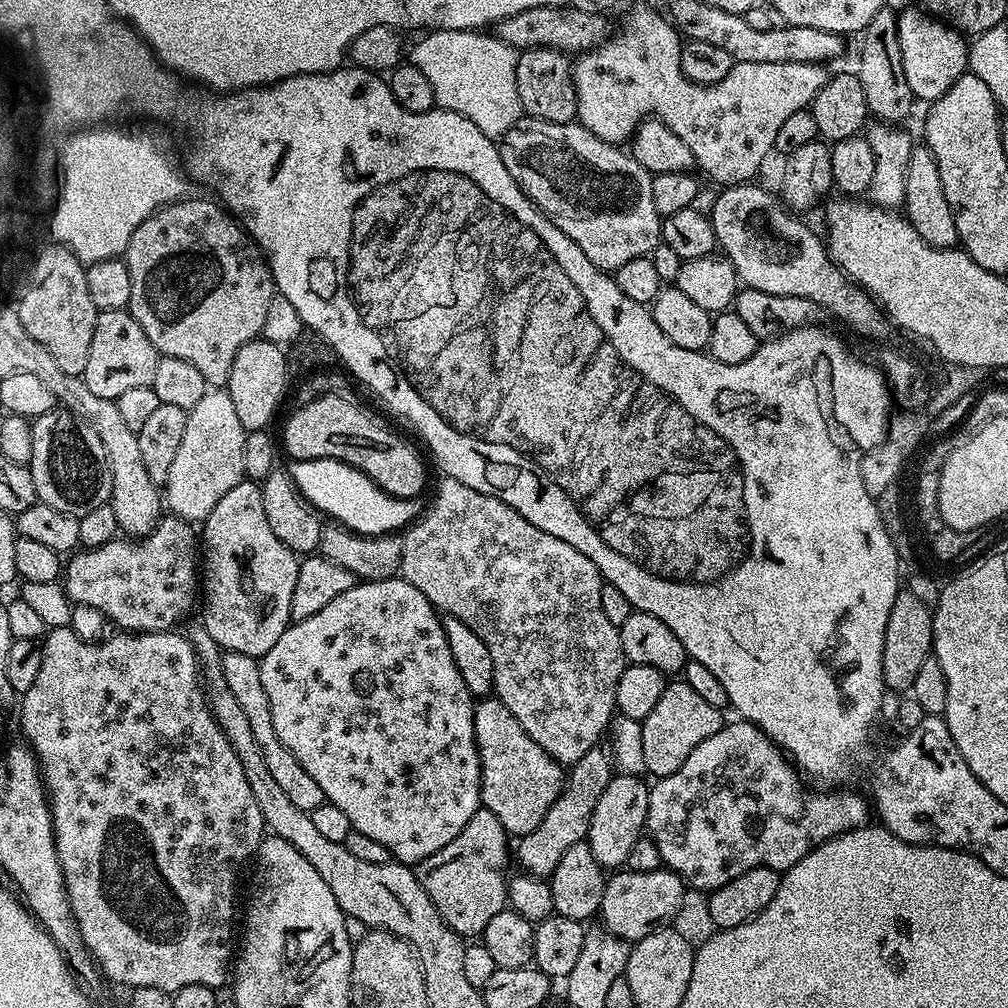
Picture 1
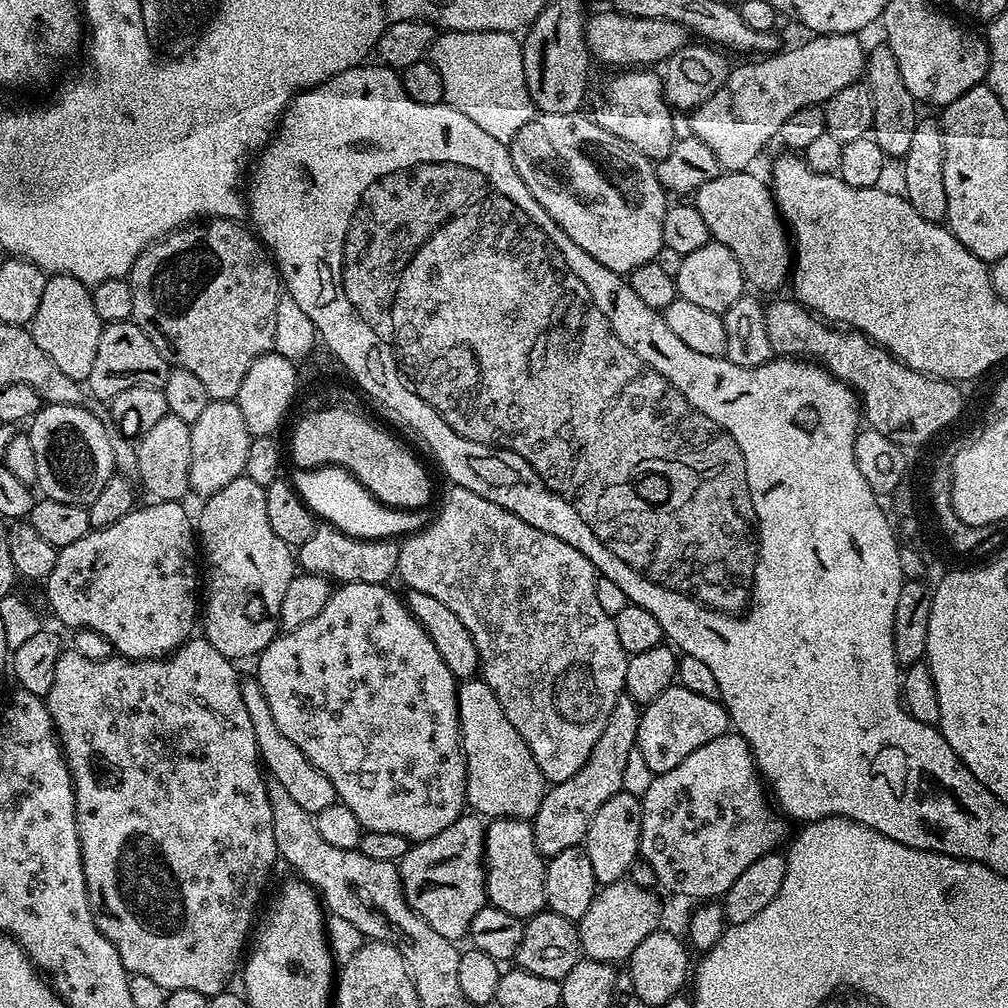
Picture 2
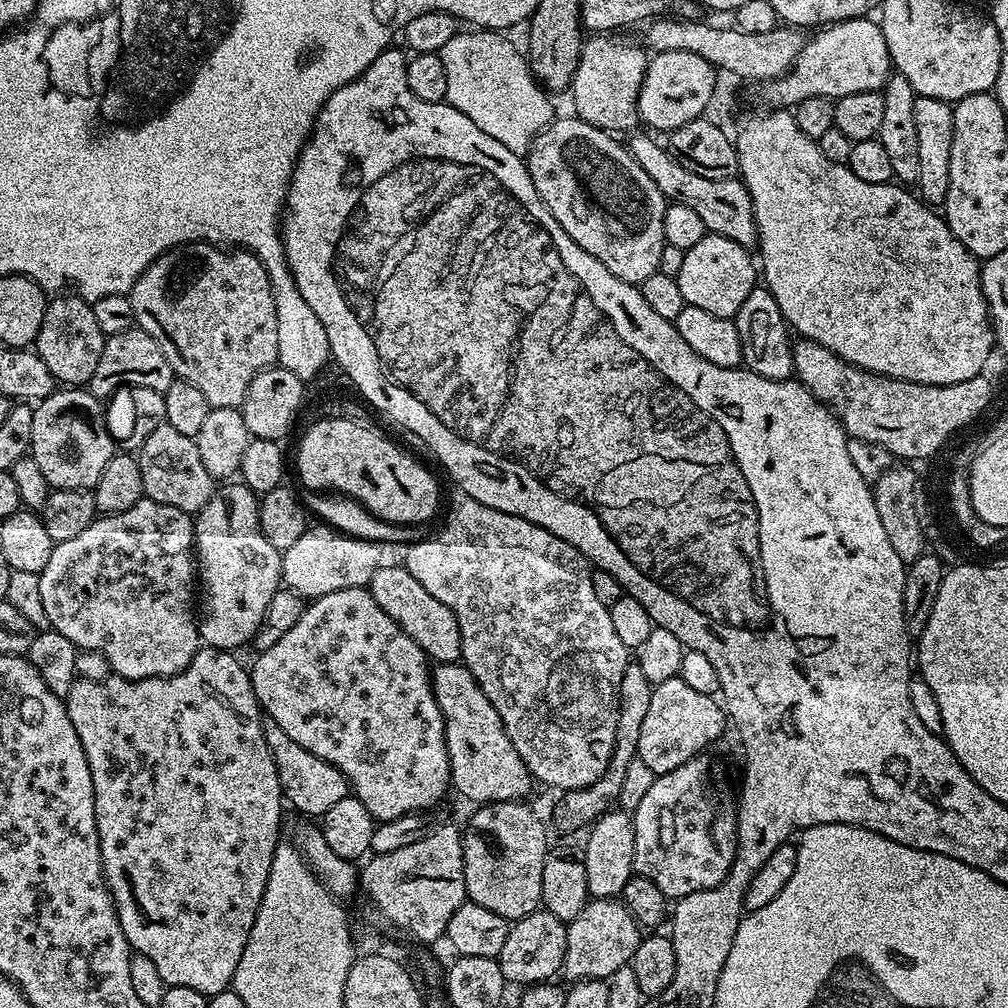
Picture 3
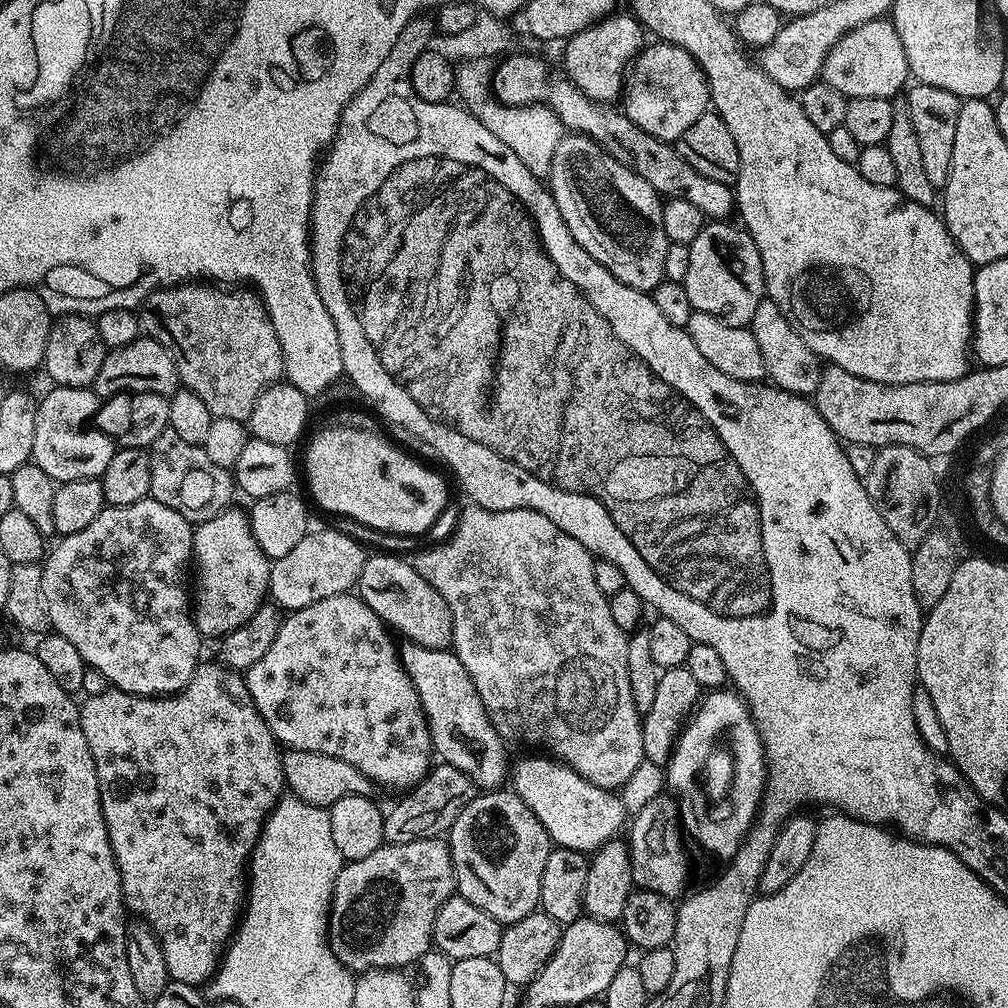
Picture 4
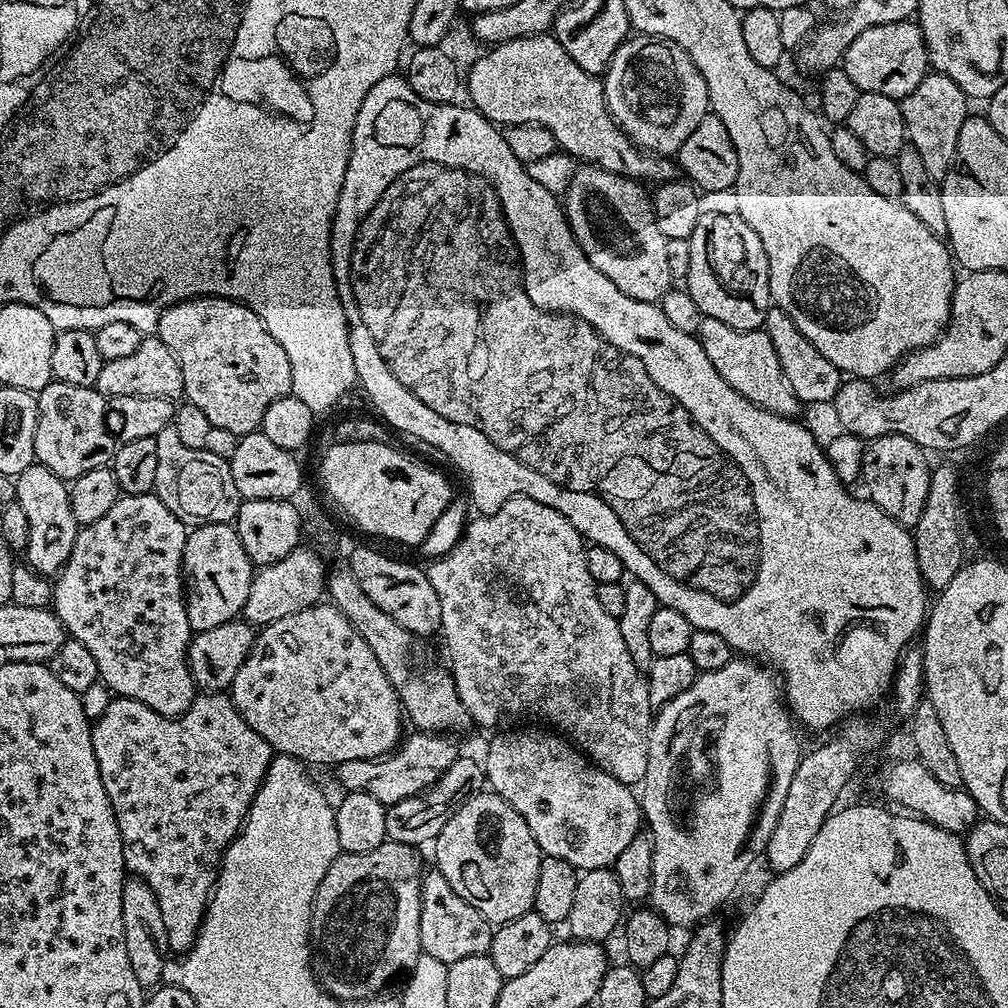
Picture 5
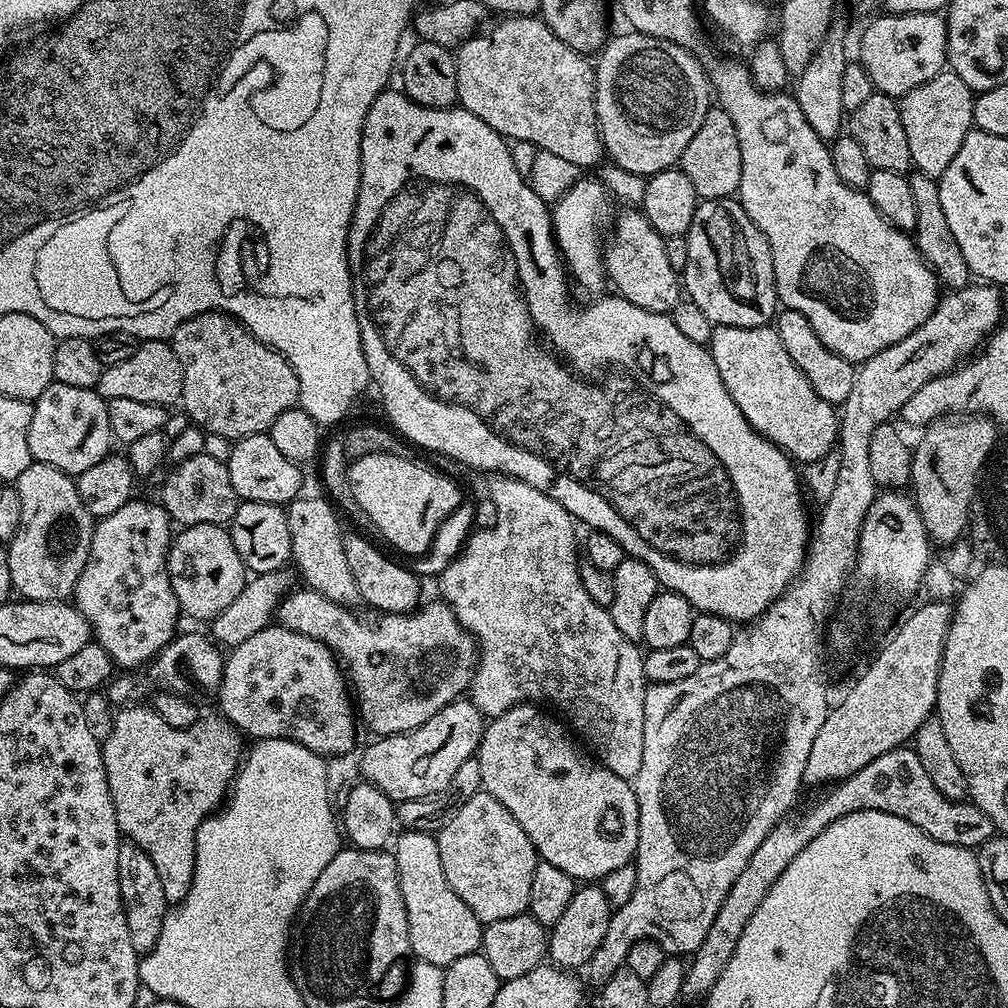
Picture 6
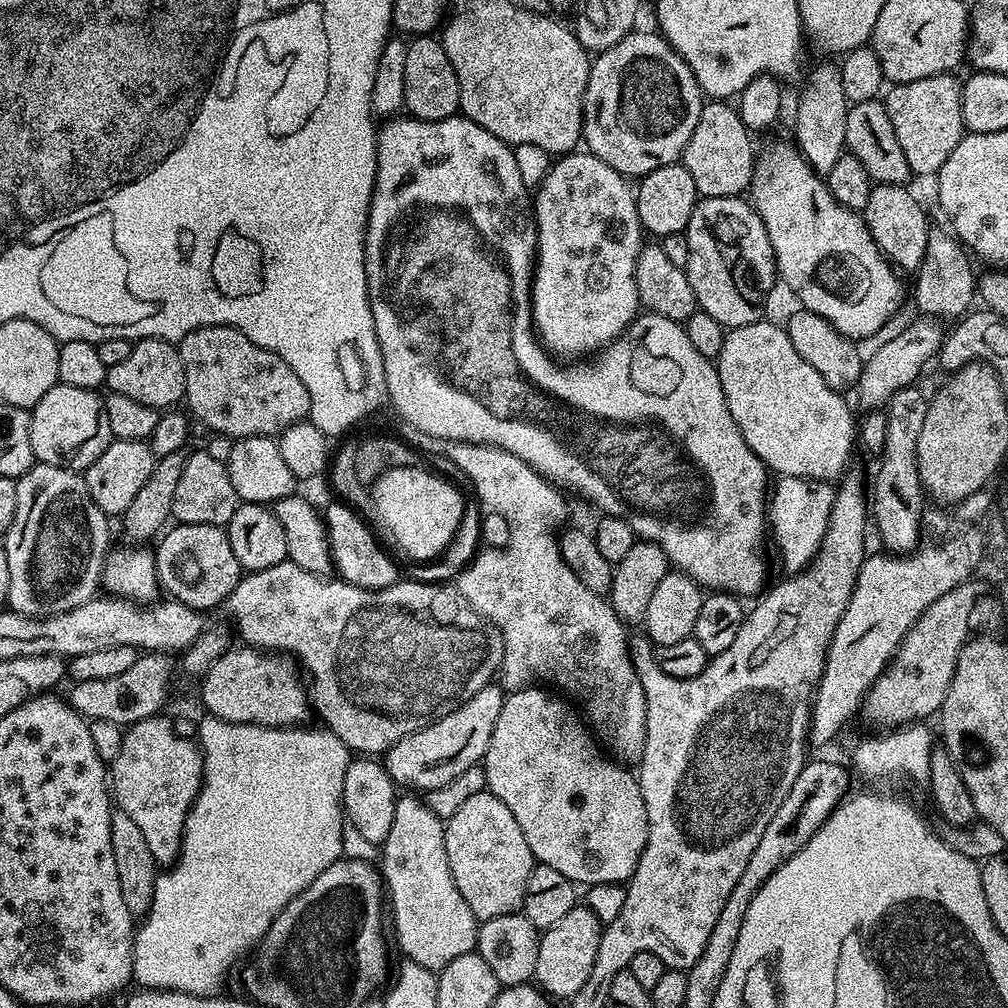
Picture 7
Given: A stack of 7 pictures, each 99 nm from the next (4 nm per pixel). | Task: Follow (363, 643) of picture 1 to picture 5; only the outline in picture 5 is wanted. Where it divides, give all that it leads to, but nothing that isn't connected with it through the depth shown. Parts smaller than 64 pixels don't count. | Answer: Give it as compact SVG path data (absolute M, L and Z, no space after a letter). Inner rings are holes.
M331 602L314 604L306 610L298 610L298 614L290 614L286 618L278 618L278 622L263 625L256 633L256 641L246 662L242 662L242 670L238 670L238 674L234 674L230 695L234 706L242 714L242 718L246 718L248 725L254 730L258 730L258 734L262 734L262 738L266 738L266 742L272 749L281 756L293 756L294 759L301 760L308 766L311 764L335 766L351 760L376 760L379 756L388 755L393 748L399 745L402 739L400 731L403 730L404 724L406 728L400 696L396 693L396 687L386 678L378 658L374 658L374 650L370 650L370 646L366 646L366 638L362 638L362 634L358 634L358 630L354 630L354 626L350 626L348 619Z

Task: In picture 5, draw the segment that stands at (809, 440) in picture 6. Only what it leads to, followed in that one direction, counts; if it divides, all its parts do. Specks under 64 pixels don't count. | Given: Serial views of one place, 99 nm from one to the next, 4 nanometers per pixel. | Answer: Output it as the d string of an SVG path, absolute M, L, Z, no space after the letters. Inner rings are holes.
M704 317L698 333L702 350L706 350L706 358L726 378L742 398L754 402L756 407L765 408L779 416L799 417L802 405L799 398L790 390L790 382L786 382L786 374L782 374L782 366L778 363L778 353L770 338L762 330L743 332L726 326L726 322L718 322L718 318Z

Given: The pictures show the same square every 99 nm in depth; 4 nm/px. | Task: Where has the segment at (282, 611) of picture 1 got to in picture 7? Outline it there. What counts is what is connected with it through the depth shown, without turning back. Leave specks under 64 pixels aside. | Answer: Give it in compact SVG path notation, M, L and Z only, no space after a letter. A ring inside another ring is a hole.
M177 523L172 527L169 527L167 531L159 537L159 540L161 539L160 545L155 545L154 548L156 554L156 569L160 575L161 589L163 589L171 599L180 600L186 606L197 610L216 608L219 604L221 607L221 605L227 601L228 595L232 593L234 586L240 581L242 575L238 558L234 558L234 550L230 550L227 531L225 531L223 527L215 524Z

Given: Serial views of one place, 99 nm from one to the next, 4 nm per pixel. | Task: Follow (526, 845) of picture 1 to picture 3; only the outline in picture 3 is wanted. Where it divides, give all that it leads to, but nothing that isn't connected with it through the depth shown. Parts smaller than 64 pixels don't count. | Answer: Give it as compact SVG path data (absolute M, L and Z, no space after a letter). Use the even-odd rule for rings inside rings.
M629 662L626 666L626 674L622 674L622 686L620 687L620 709L618 710L618 730L616 731L616 748L608 763L608 768L594 782L585 788L575 788L573 792L564 792L561 795L560 805L556 808L556 816L564 828L584 828L596 823L597 818L609 811L610 806L615 805L622 790L622 780L626 778L626 770L630 762L636 758L638 750L638 734L642 731L642 721L646 718L650 707L650 694L653 685L642 674L642 666L638 662Z

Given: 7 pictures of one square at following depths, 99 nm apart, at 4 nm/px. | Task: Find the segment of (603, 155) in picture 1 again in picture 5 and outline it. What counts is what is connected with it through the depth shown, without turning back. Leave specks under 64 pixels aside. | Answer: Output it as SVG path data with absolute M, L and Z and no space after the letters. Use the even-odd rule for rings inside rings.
M584 164L568 180L568 189L562 192L562 207L568 225L582 246L586 258L594 262L622 294L638 298L647 304L656 304L668 289L673 287L669 262L666 258L667 238L658 230L654 218L652 196L644 193L643 183L629 180L597 168L595 164Z

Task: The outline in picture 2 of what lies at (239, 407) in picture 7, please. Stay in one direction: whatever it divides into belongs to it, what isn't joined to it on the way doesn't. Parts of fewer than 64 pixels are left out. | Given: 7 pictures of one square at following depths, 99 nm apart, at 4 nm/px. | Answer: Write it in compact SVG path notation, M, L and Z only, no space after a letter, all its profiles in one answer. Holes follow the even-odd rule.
M215 218L186 224L148 245L130 273L134 294L132 320L156 348L164 348L164 359L169 365L190 370L201 380L209 401L235 400L246 370L259 356L273 351L276 343L276 311L282 299L282 281L271 255L245 228L236 220Z

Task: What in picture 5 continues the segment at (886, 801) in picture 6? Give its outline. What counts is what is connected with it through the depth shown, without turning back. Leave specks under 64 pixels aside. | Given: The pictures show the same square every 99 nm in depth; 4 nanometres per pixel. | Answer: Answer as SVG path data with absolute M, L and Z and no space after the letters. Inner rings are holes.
M915 758L890 761L880 772L880 792L889 800L889 805L897 804L892 806L947 832L967 834L982 816L970 793L963 787L942 786L942 782L938 782L938 778L934 778L934 774L930 774L930 770L926 770L926 766Z

